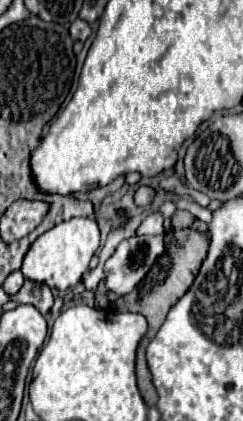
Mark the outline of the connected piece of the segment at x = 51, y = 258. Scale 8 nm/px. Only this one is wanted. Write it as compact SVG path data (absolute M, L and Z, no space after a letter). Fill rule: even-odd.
M70 218L70 220L56 224L48 232L40 234L32 242L32 246L28 248L28 252L22 260L20 270L32 282L42 282L42 284L48 284L50 288L68 290L80 282L80 278L88 270L88 264L90 264L92 256L96 254L98 246L100 246L100 230L98 230L96 220Z

